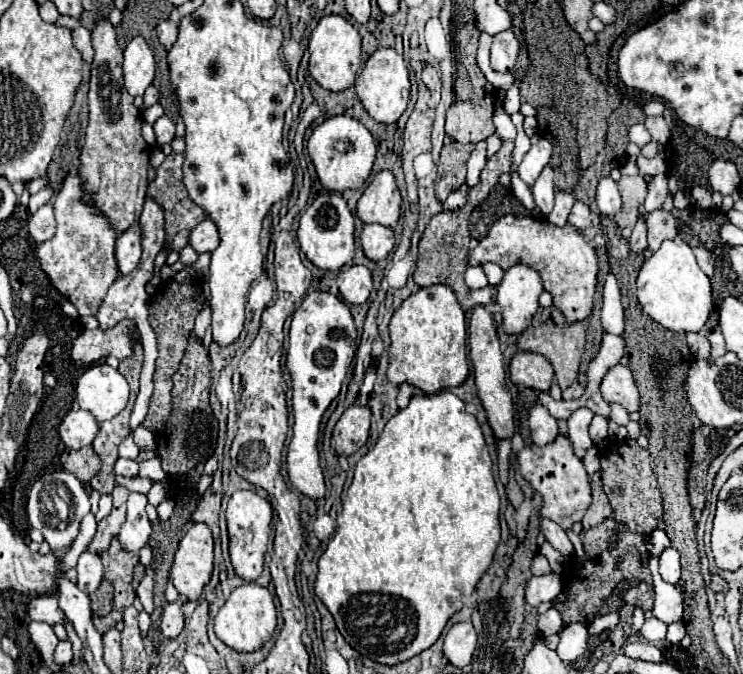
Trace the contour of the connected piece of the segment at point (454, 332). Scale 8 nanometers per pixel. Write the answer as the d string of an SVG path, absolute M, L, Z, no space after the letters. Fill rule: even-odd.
M448 286L420 288L406 298L390 320L390 338L388 380L394 386L406 382L426 394L436 394L466 382L470 372L466 360L466 318Z

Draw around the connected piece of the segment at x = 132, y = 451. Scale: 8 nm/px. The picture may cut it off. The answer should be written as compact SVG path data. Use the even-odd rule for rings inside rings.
M128 436L128 438L120 444L120 452L118 452L118 454L120 454L122 458L132 458L132 460L134 460L134 458L138 456L138 452L140 452L138 446L136 446L134 440Z

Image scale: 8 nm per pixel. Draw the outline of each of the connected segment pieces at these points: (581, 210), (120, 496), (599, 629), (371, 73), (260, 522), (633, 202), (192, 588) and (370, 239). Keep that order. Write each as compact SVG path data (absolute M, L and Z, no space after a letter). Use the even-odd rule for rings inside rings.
M576 200L574 208L572 208L570 216L568 216L568 222L570 222L570 224L574 224L578 230L588 228L588 226L590 226L590 210L588 210L588 206Z
M116 486L114 492L112 492L112 498L114 498L114 506L112 506L112 512L110 516L106 516L104 520L98 522L98 530L96 530L96 536L94 540L88 544L88 550L94 552L94 554L102 554L112 538L118 536L120 532L120 526L124 524L124 518L126 518L126 498L128 498L128 488L124 486Z
M620 610L610 612L610 614L606 614L606 616L598 616L598 618L589 625L588 631L592 635L599 635L605 630L611 631L612 628L618 624L618 620L620 620Z
M378 48L364 64L362 74L356 80L356 94L360 102L364 104L366 112L382 124L398 122L402 112L408 106L410 100L410 80L408 80L408 68L402 60L402 56L394 48Z
M238 490L228 500L226 520L228 520L228 534L230 534L232 566L242 580L252 582L262 574L262 568L264 568L264 556L266 556L270 524L272 524L272 506L266 498L262 498L254 490Z
M622 176L618 182L618 190L622 196L622 210L614 216L614 220L620 228L632 228L646 198L646 180L642 176Z
M192 524L174 556L172 582L182 598L196 602L210 580L214 562L212 532L206 524Z
M364 224L360 232L360 244L370 260L384 260L394 248L394 232L382 224Z

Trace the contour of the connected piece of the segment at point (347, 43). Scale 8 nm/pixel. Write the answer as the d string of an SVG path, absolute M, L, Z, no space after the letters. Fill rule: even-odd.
M338 14L324 16L310 34L308 52L310 52L310 64L308 64L310 76L322 88L340 92L354 84L358 68L360 68L360 34L346 18Z

